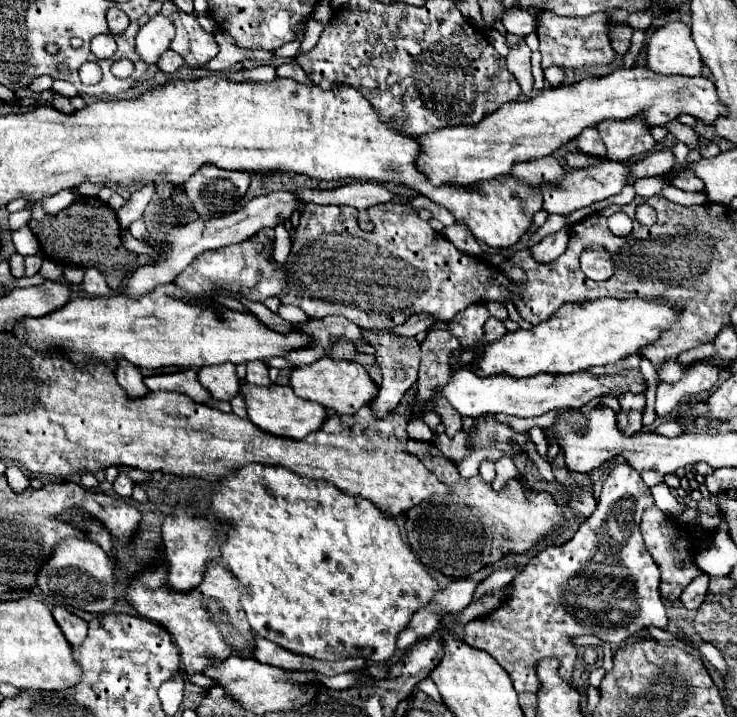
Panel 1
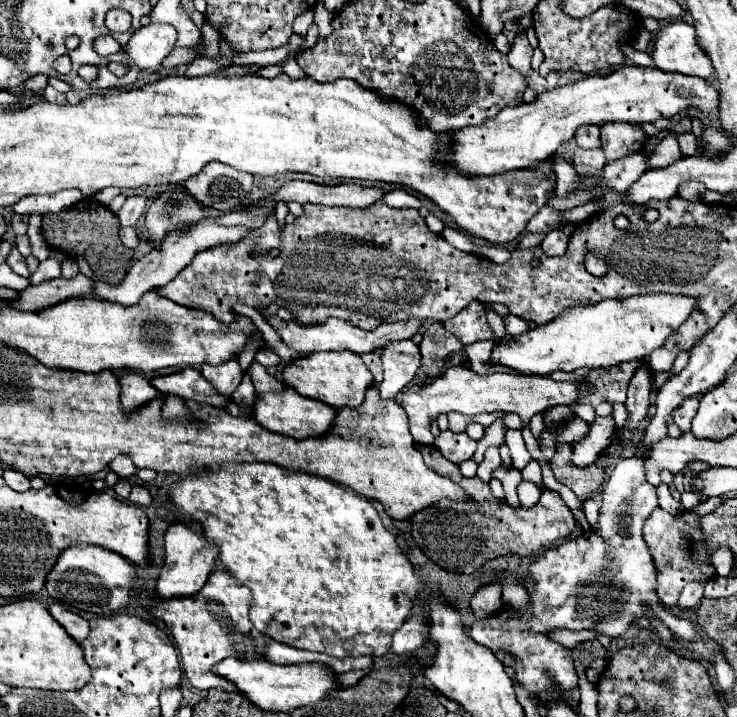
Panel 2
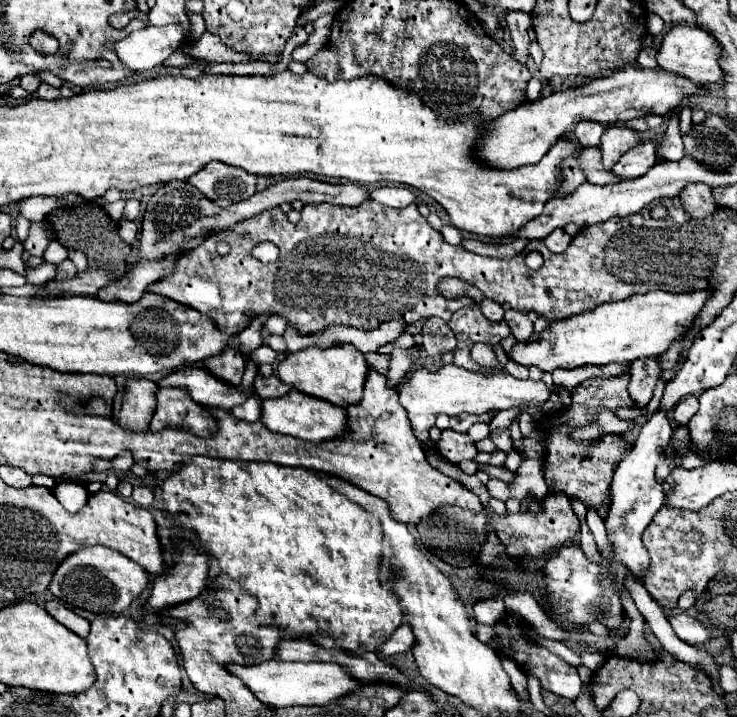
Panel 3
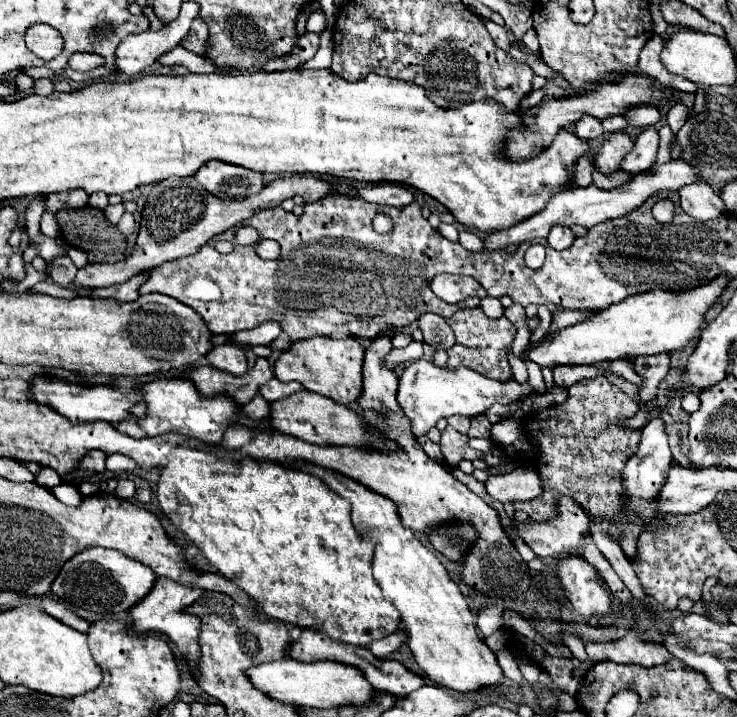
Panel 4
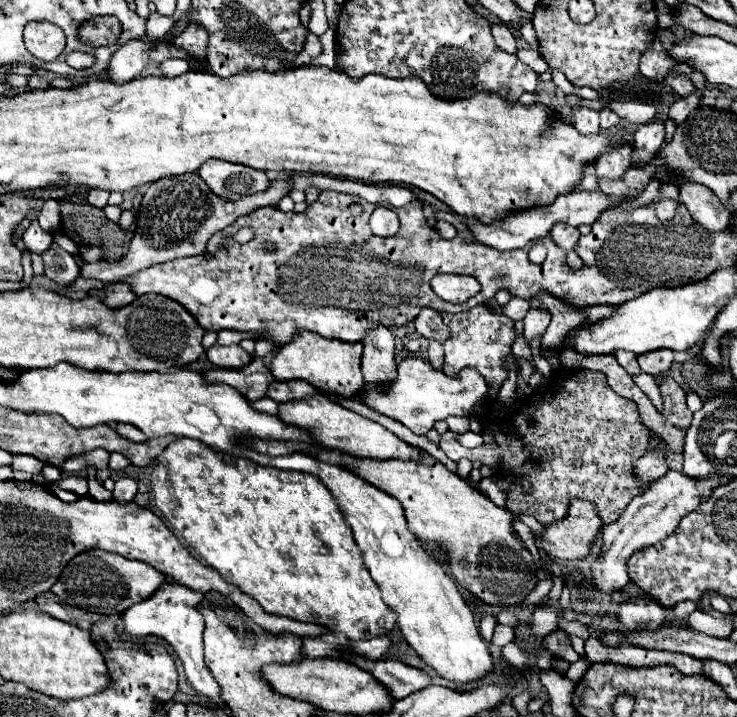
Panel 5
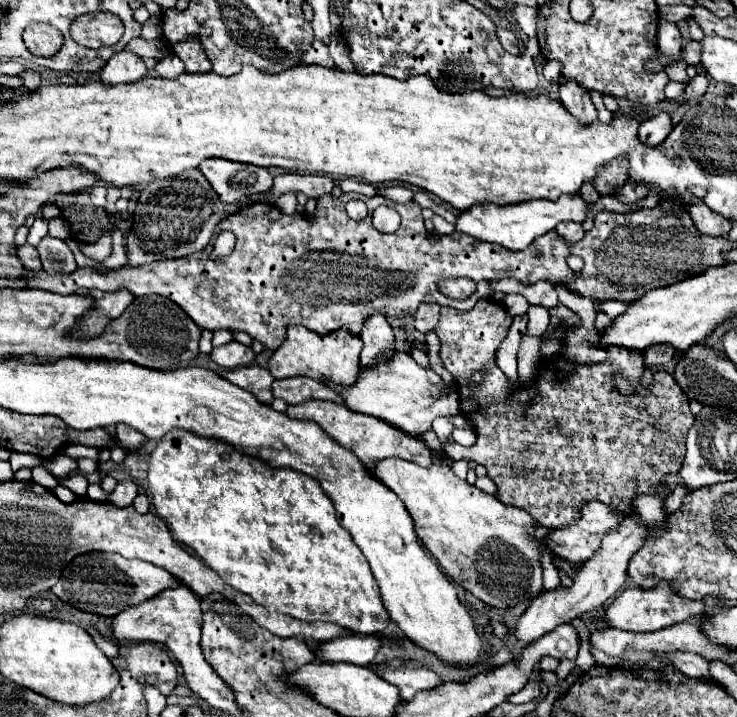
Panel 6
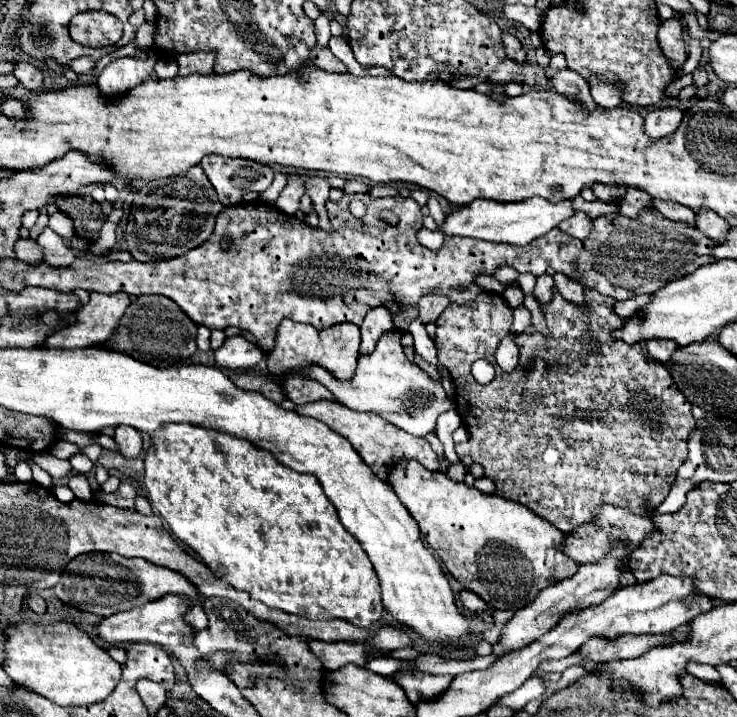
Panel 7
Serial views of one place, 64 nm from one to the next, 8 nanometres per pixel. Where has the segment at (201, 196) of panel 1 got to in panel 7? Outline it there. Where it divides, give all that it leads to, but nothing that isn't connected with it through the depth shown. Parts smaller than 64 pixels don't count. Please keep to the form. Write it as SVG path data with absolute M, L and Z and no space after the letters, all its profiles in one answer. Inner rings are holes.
M212 154L204 156L200 166L204 168L218 194L218 200L224 206L238 204L244 192L264 192L274 178L270 166L244 158L226 158Z

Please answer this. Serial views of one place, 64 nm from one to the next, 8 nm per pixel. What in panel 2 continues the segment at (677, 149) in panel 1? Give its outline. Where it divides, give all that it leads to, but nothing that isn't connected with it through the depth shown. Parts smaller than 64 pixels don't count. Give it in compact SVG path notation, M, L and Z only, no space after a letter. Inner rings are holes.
M690 131L688 133L682 133L678 135L678 142L682 157L693 156L696 154L696 138Z

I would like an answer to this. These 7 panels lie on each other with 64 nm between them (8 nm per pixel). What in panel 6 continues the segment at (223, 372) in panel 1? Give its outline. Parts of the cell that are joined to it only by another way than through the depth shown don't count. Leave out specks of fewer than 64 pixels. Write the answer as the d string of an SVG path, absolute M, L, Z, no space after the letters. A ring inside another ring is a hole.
M236 340L220 346L220 348L214 348L210 352L210 358L222 366L222 368L228 368L228 370L234 370L234 368L244 368L244 366L252 366L256 362L256 352L252 350L252 346L244 346Z

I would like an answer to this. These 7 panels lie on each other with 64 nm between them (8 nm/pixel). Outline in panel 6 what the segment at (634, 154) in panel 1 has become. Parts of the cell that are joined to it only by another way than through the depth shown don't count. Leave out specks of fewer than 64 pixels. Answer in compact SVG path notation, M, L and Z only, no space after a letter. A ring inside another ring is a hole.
M608 164L608 168L604 168L604 172L598 172L596 180L592 180L600 196L614 196L616 188L624 186L624 182L626 182L624 164Z

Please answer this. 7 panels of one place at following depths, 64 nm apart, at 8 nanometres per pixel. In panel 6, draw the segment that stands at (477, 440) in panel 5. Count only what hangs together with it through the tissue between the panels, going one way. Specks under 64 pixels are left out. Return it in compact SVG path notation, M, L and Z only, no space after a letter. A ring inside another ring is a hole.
M456 428L454 432L452 432L452 440L454 442L458 442L458 444L464 444L464 446L470 446L470 444L474 444L476 442L476 436L470 432L470 428Z

